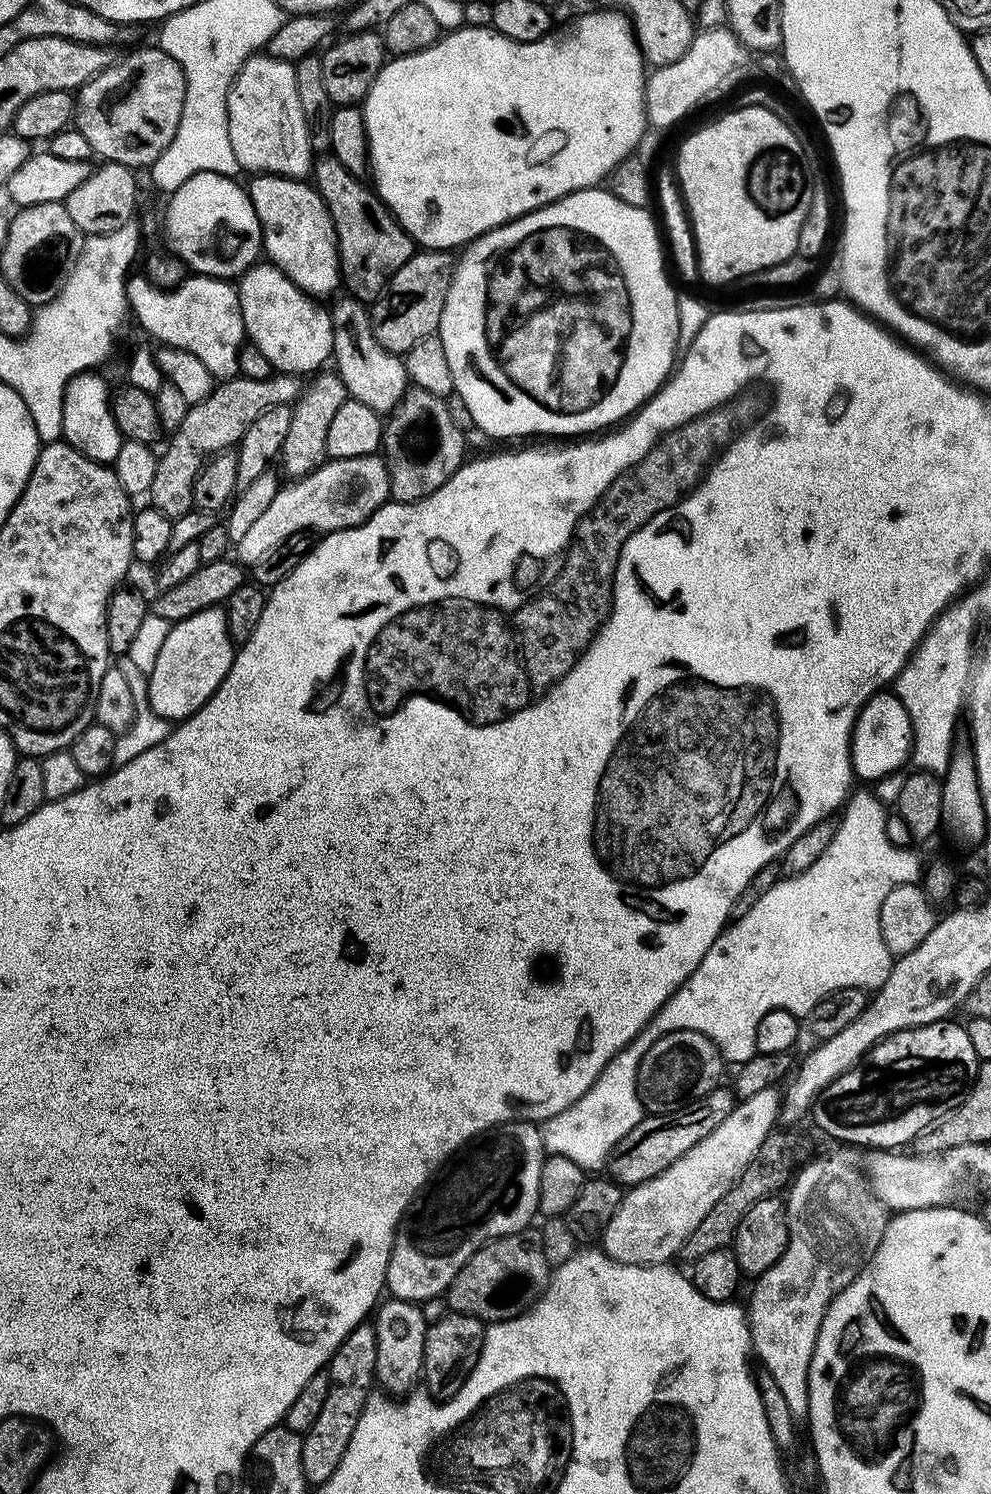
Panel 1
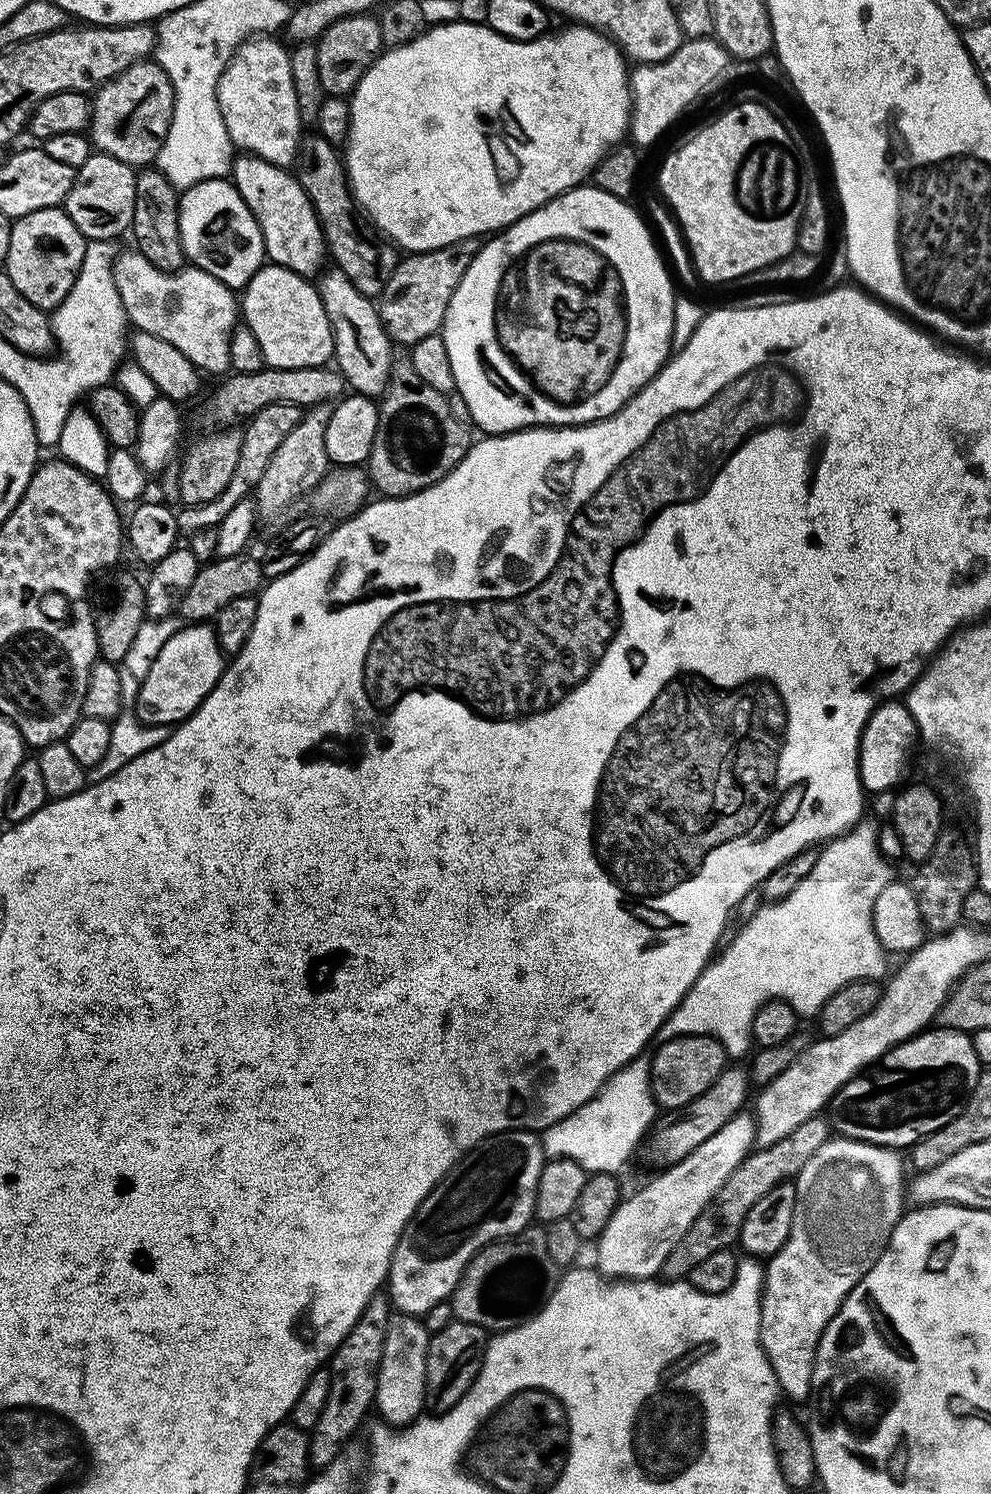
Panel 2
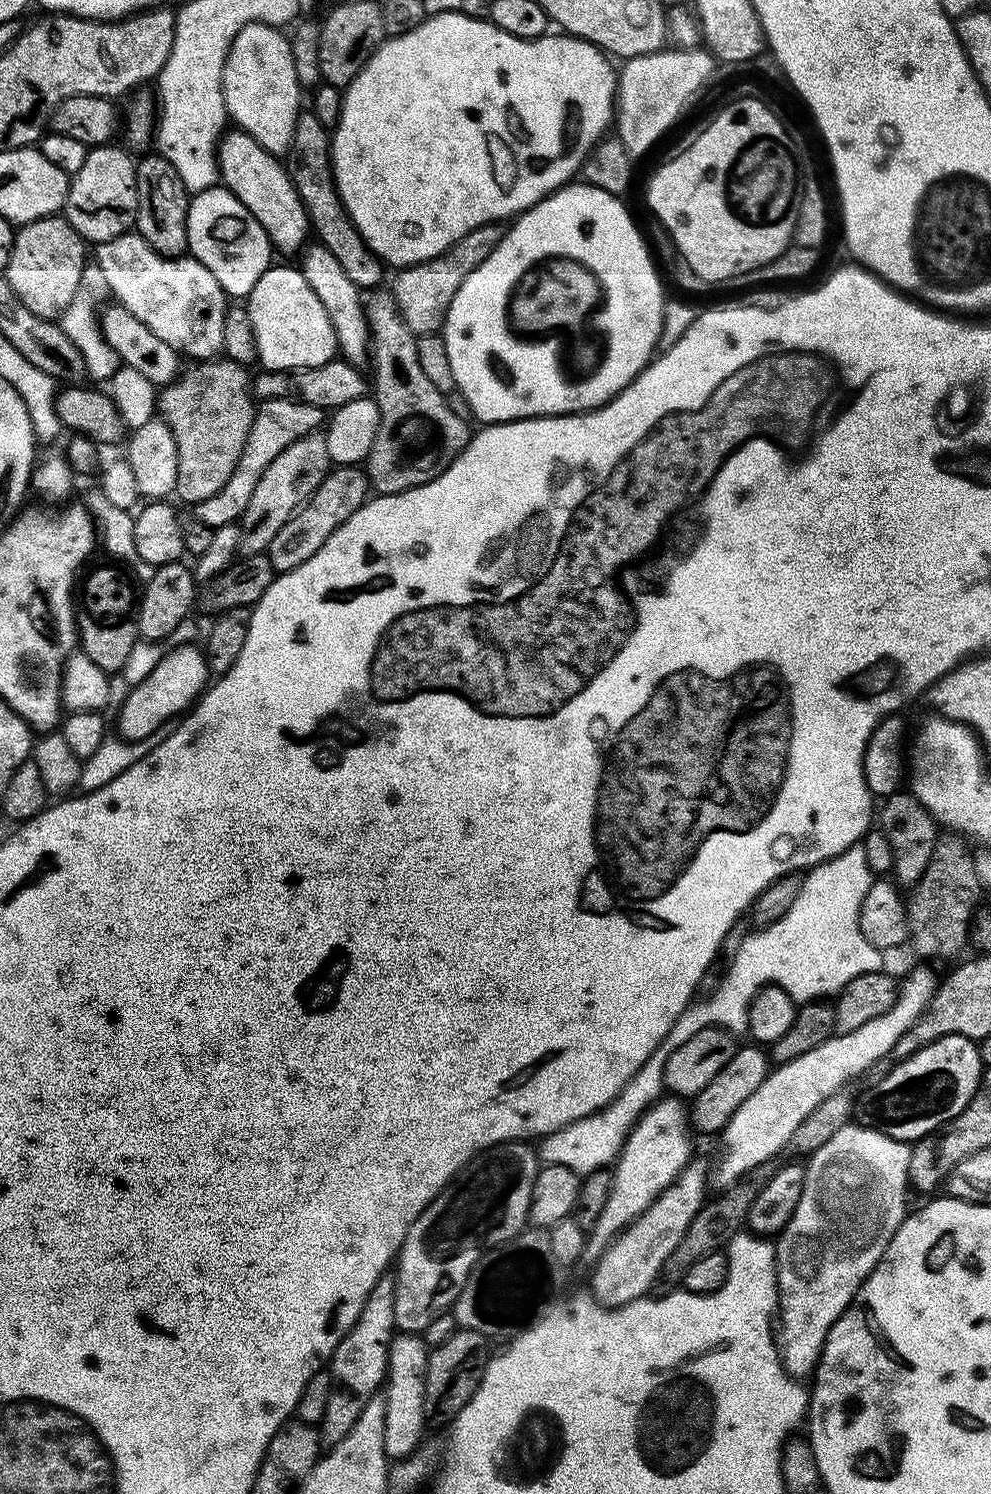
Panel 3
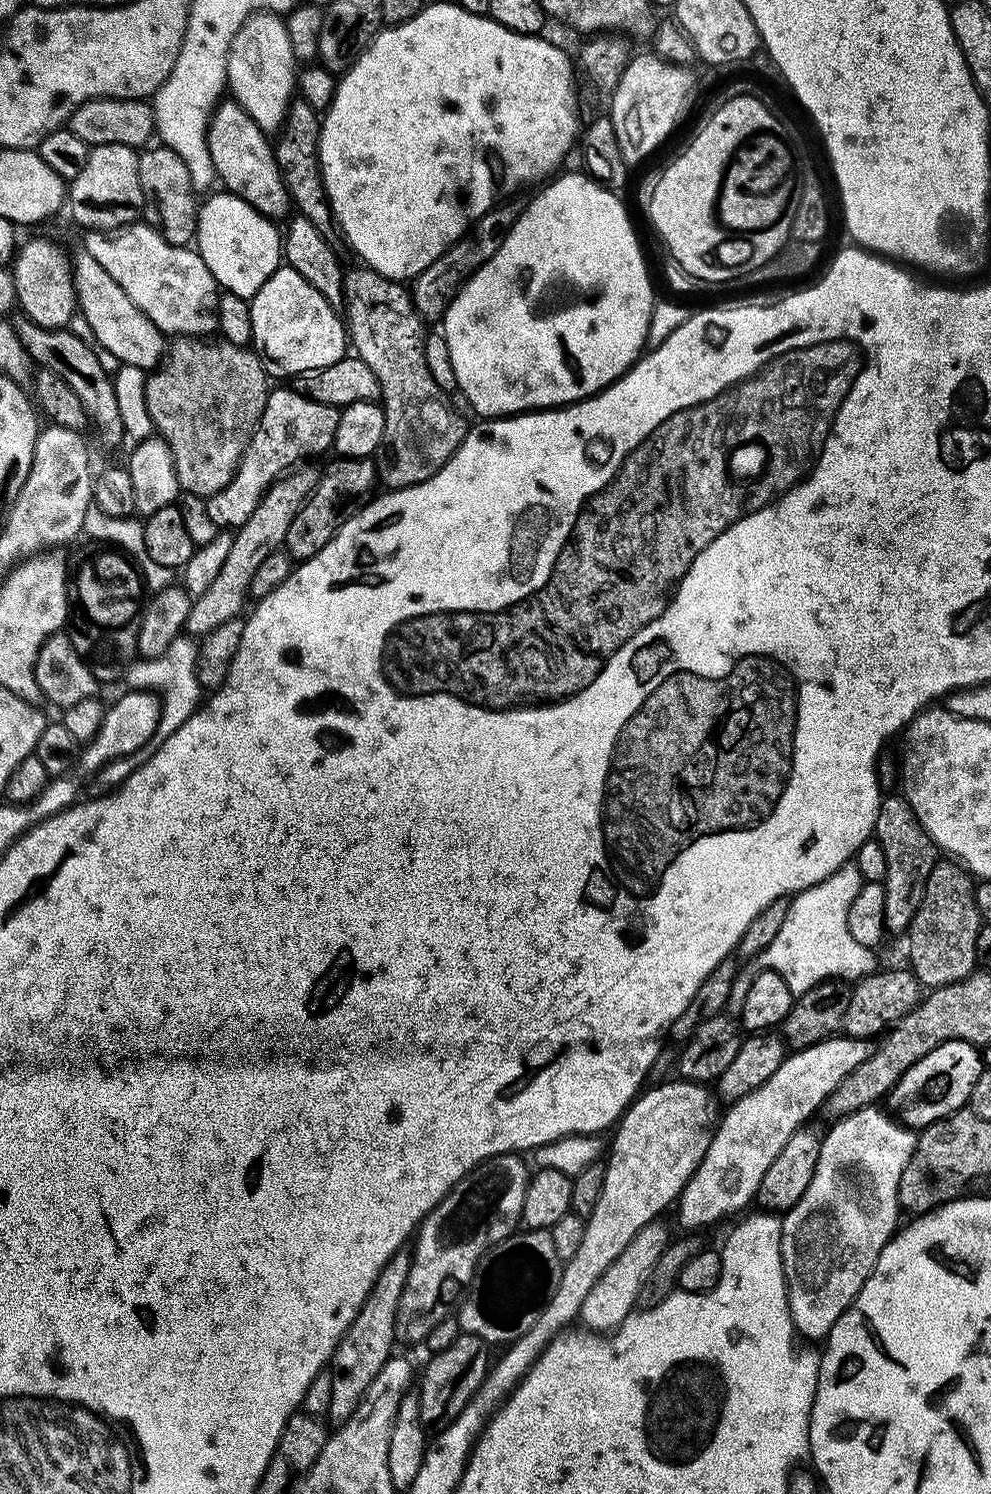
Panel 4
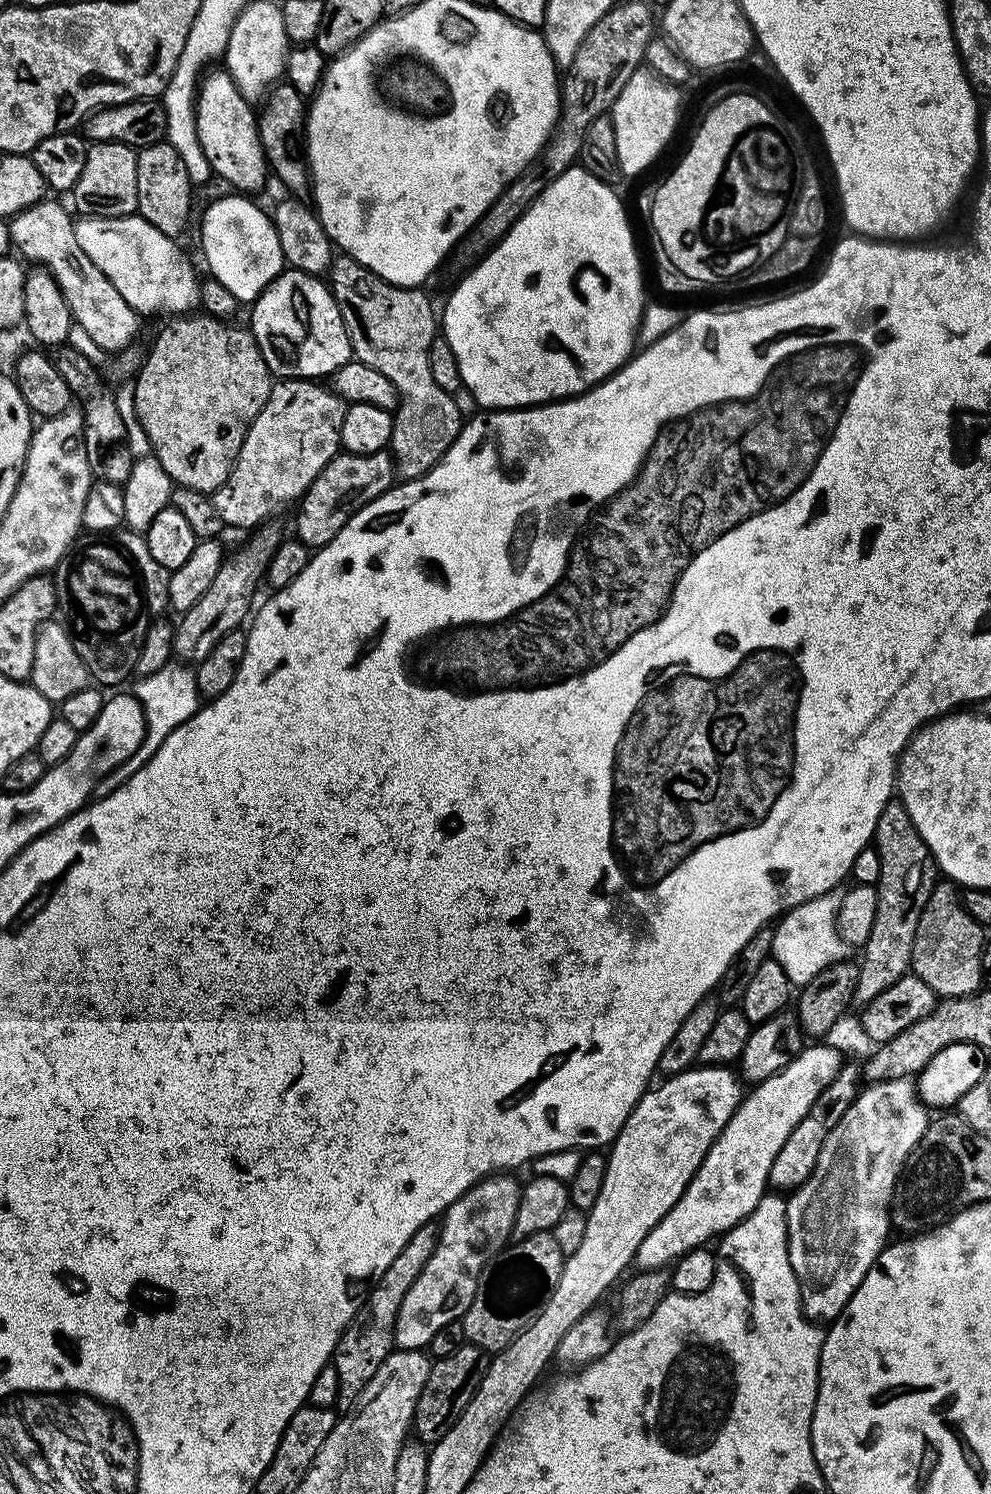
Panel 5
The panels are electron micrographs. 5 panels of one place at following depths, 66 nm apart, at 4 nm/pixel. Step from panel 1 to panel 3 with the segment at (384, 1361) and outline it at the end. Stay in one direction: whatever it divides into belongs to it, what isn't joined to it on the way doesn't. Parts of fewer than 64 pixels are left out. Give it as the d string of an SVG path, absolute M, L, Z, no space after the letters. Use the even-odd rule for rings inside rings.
M416 1334L393 1335L388 1346L388 1374L382 1388L386 1406L384 1452L389 1461L400 1462L413 1455L426 1429L426 1366L430 1349Z

